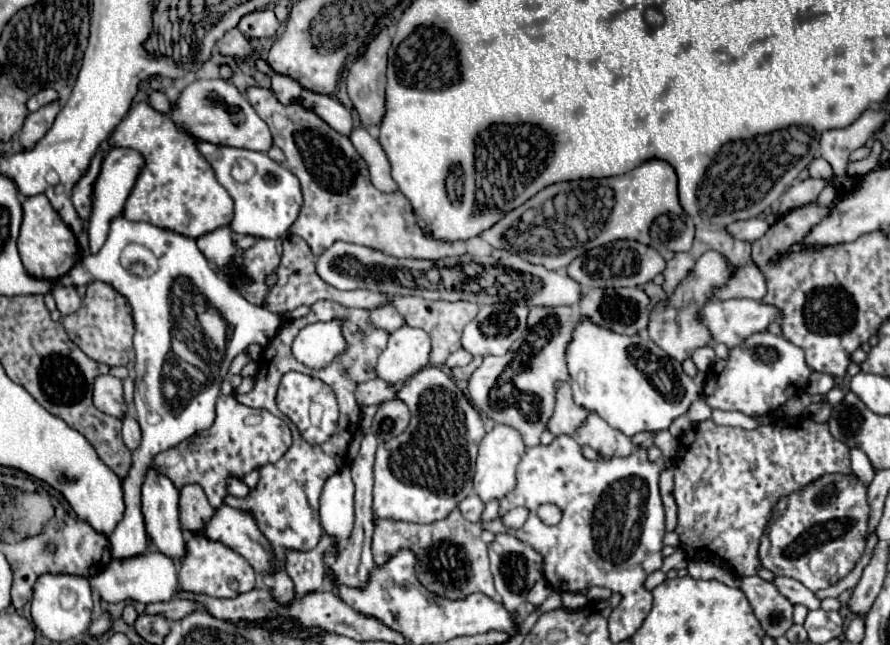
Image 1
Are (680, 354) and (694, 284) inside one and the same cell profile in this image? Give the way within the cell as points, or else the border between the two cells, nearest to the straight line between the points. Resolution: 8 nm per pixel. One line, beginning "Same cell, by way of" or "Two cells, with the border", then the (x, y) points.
Same cell, by way of (682, 344), (683, 316)

